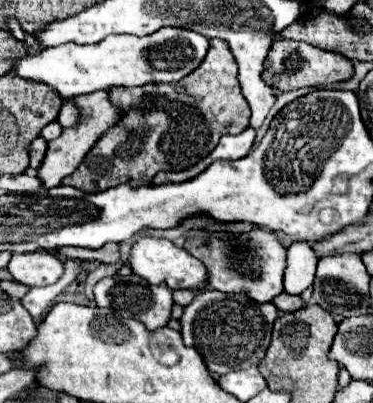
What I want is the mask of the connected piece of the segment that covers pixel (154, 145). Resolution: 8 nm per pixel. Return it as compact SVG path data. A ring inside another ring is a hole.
M212 38L210 50L200 68L196 72L188 74L184 80L176 84L146 84L138 88L112 88L110 98L116 106L122 108L122 120L112 126L86 154L82 164L76 168L74 174L66 176L62 184L76 186L84 192L102 192L108 188L114 188L118 184L130 184L134 188L152 184L152 178L160 170L186 170L194 166L198 160L208 156L220 136L224 134L240 134L248 128L250 122L250 106L244 100L244 94L240 92L238 82L238 68L236 60L228 48L226 40Z

